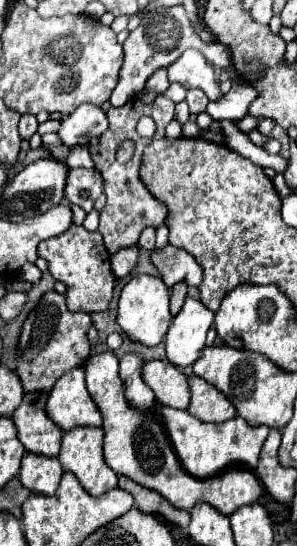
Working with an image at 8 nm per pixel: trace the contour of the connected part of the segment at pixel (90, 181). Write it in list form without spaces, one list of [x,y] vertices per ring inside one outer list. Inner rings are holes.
[[[69,169],[65,197],[85,213],[93,209],[95,199],[103,193],[103,179],[97,169]]]

